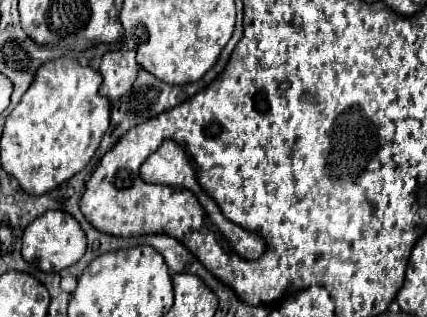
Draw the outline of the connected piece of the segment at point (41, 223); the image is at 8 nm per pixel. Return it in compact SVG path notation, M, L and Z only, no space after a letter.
M49 210L43 216L35 218L25 228L21 252L23 252L23 258L29 264L37 266L39 270L43 270L43 272L61 272L65 268L73 266L85 254L85 248L87 248L87 238L85 238L83 228L79 228L79 222L67 212Z

